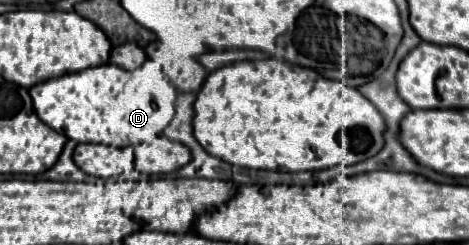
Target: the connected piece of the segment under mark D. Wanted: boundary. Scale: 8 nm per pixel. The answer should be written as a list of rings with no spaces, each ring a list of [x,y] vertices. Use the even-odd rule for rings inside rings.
[[[147,60],[137,70],[123,70],[113,64],[85,68],[81,72],[73,72],[73,74],[67,74],[61,78],[41,82],[41,84],[33,86],[29,90],[29,94],[33,98],[37,116],[45,124],[49,124],[53,130],[65,134],[67,138],[71,138],[75,142],[101,142],[101,144],[117,146],[117,148],[137,146],[149,138],[159,136],[175,116],[175,98],[177,98],[175,86],[167,80],[161,66],[153,60]]]

